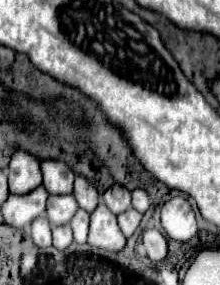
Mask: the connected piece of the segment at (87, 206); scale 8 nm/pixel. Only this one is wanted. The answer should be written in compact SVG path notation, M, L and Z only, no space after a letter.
M77 177L75 179L75 189L73 189L73 197L77 199L79 207L85 209L87 213L91 213L97 203L99 203L99 193L95 189L95 185L91 181L87 181L85 177Z

